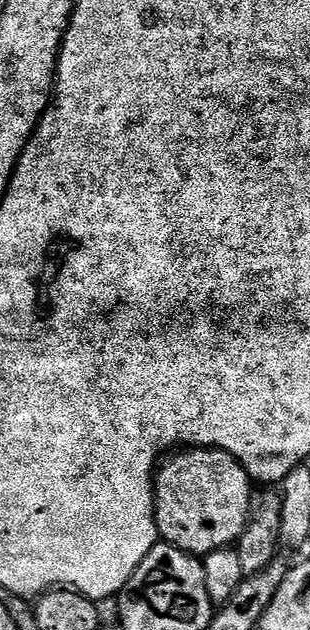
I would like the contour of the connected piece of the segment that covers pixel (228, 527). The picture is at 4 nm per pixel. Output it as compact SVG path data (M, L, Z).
M187 447L172 452L158 466L155 479L156 517L162 536L196 555L234 546L248 526L251 485L247 468L224 449Z

